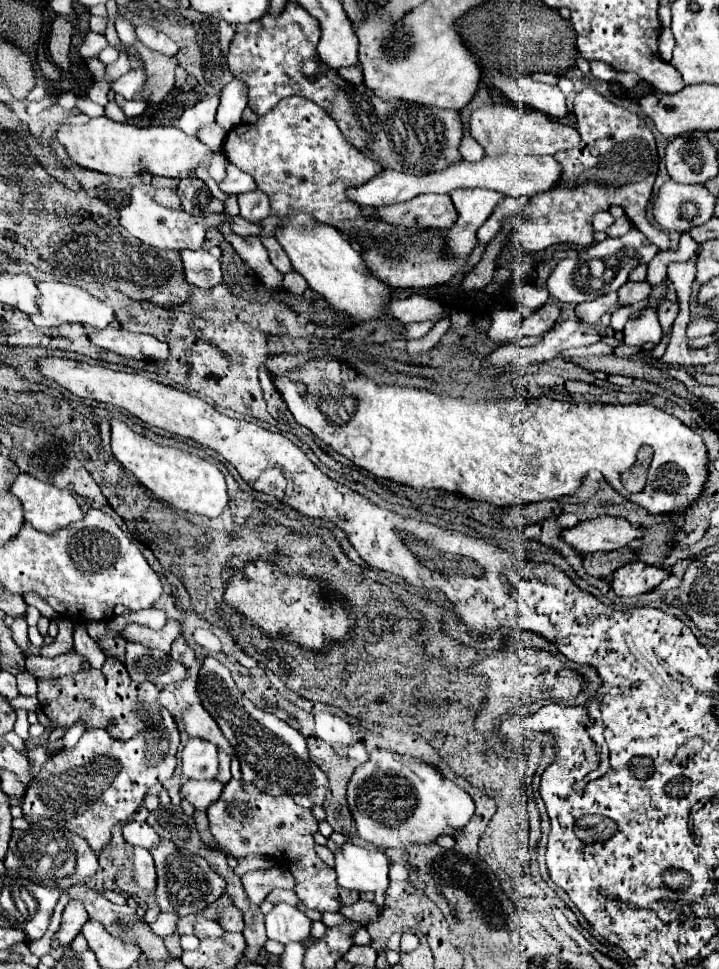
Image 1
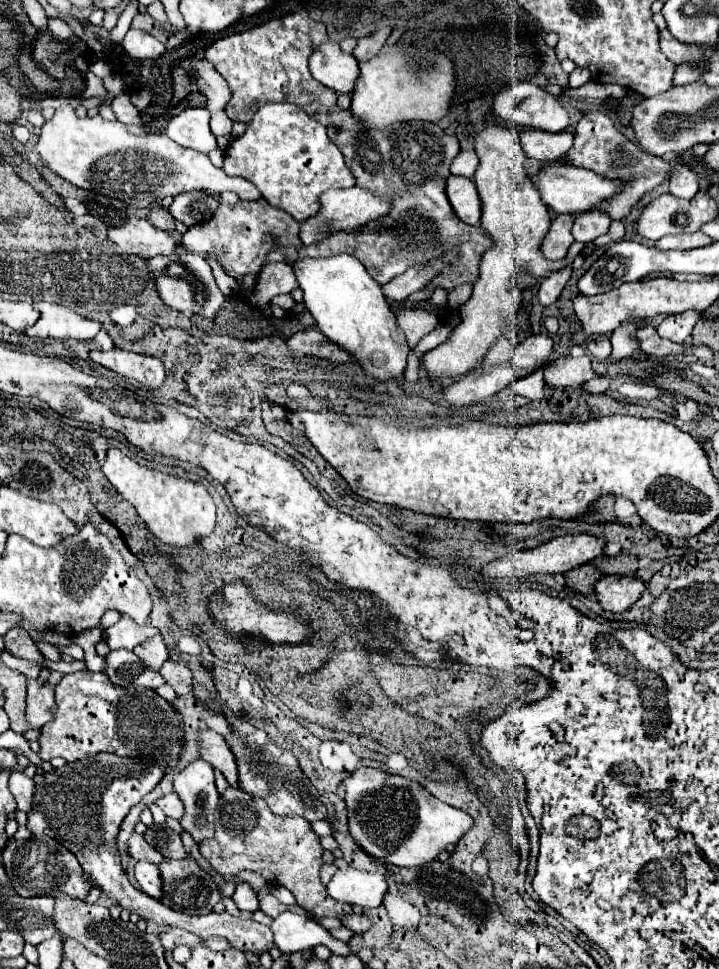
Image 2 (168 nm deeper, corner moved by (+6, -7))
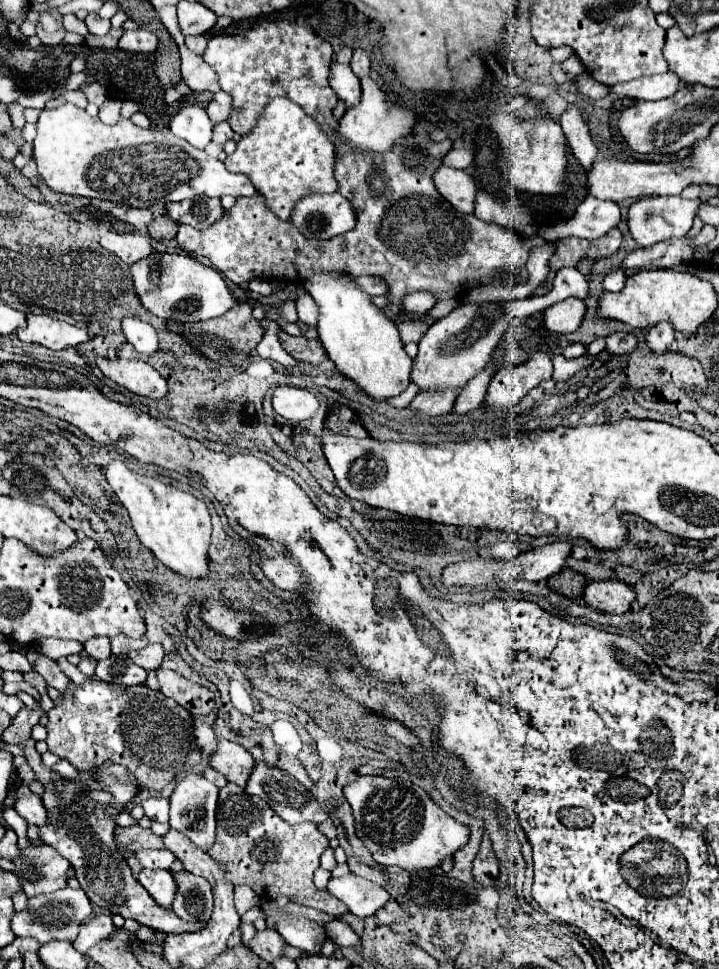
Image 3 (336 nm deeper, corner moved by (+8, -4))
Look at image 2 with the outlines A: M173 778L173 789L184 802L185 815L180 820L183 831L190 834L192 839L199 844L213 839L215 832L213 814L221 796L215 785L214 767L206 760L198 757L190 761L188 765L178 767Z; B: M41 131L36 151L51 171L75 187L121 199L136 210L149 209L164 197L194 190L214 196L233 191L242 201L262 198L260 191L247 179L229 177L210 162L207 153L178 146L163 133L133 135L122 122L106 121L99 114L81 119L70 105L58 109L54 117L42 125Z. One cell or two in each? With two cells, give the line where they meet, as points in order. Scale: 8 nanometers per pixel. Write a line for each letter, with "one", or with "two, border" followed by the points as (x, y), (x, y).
A: one
B: one

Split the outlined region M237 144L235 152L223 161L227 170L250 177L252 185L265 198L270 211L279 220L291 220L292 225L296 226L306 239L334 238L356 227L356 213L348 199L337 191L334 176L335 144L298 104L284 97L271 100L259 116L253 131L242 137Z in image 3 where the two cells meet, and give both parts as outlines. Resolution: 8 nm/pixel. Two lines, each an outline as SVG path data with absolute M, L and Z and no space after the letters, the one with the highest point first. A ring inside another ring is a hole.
M289 98L271 100L253 131L237 144L235 152L223 161L227 170L250 177L252 185L279 220L291 220L296 203L305 196L337 191L335 144L328 139L320 125Z
M338 191L310 194L296 203L291 223L306 239L323 240L355 228L356 213L348 199Z

